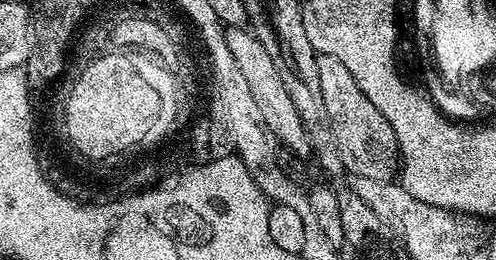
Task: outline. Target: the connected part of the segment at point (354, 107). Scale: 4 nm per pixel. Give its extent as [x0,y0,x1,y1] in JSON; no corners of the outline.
[316,54,402,181]

